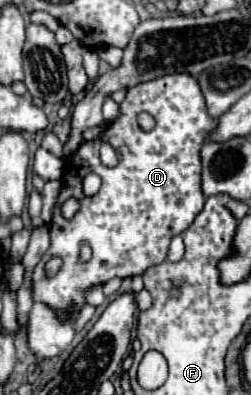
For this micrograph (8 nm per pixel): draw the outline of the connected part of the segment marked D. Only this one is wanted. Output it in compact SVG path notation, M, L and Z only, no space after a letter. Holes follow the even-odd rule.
M183 72L183 74L167 74L143 84L137 84L127 90L125 100L119 106L119 116L107 124L101 138L83 142L71 156L65 158L63 168L63 186L61 194L57 198L57 204L53 208L53 220L51 220L51 246L43 254L43 260L33 268L31 274L31 290L33 300L49 306L61 322L69 322L75 312L79 312L87 300L89 288L103 286L111 278L131 278L137 274L143 274L149 266L161 264L167 258L167 248L173 236L187 230L187 226L195 220L195 216L203 210L205 196L201 192L201 146L205 140L209 140L211 132L215 130L217 120L211 118L207 112L207 104L203 100L203 90L199 88L199 82L195 76ZM139 112L149 112L155 118L153 130L143 130L137 122ZM103 142L109 142L119 158L119 164L115 168L107 168L99 160L99 148ZM95 172L101 176L103 184L95 196L83 196L83 178L85 174ZM77 196L81 200L81 210L75 214L73 220L65 220L61 216L61 204L69 198ZM79 242L89 242L93 248L93 258L85 264L77 262L79 256ZM51 256L63 258L63 268L59 274L45 278L43 266Z

